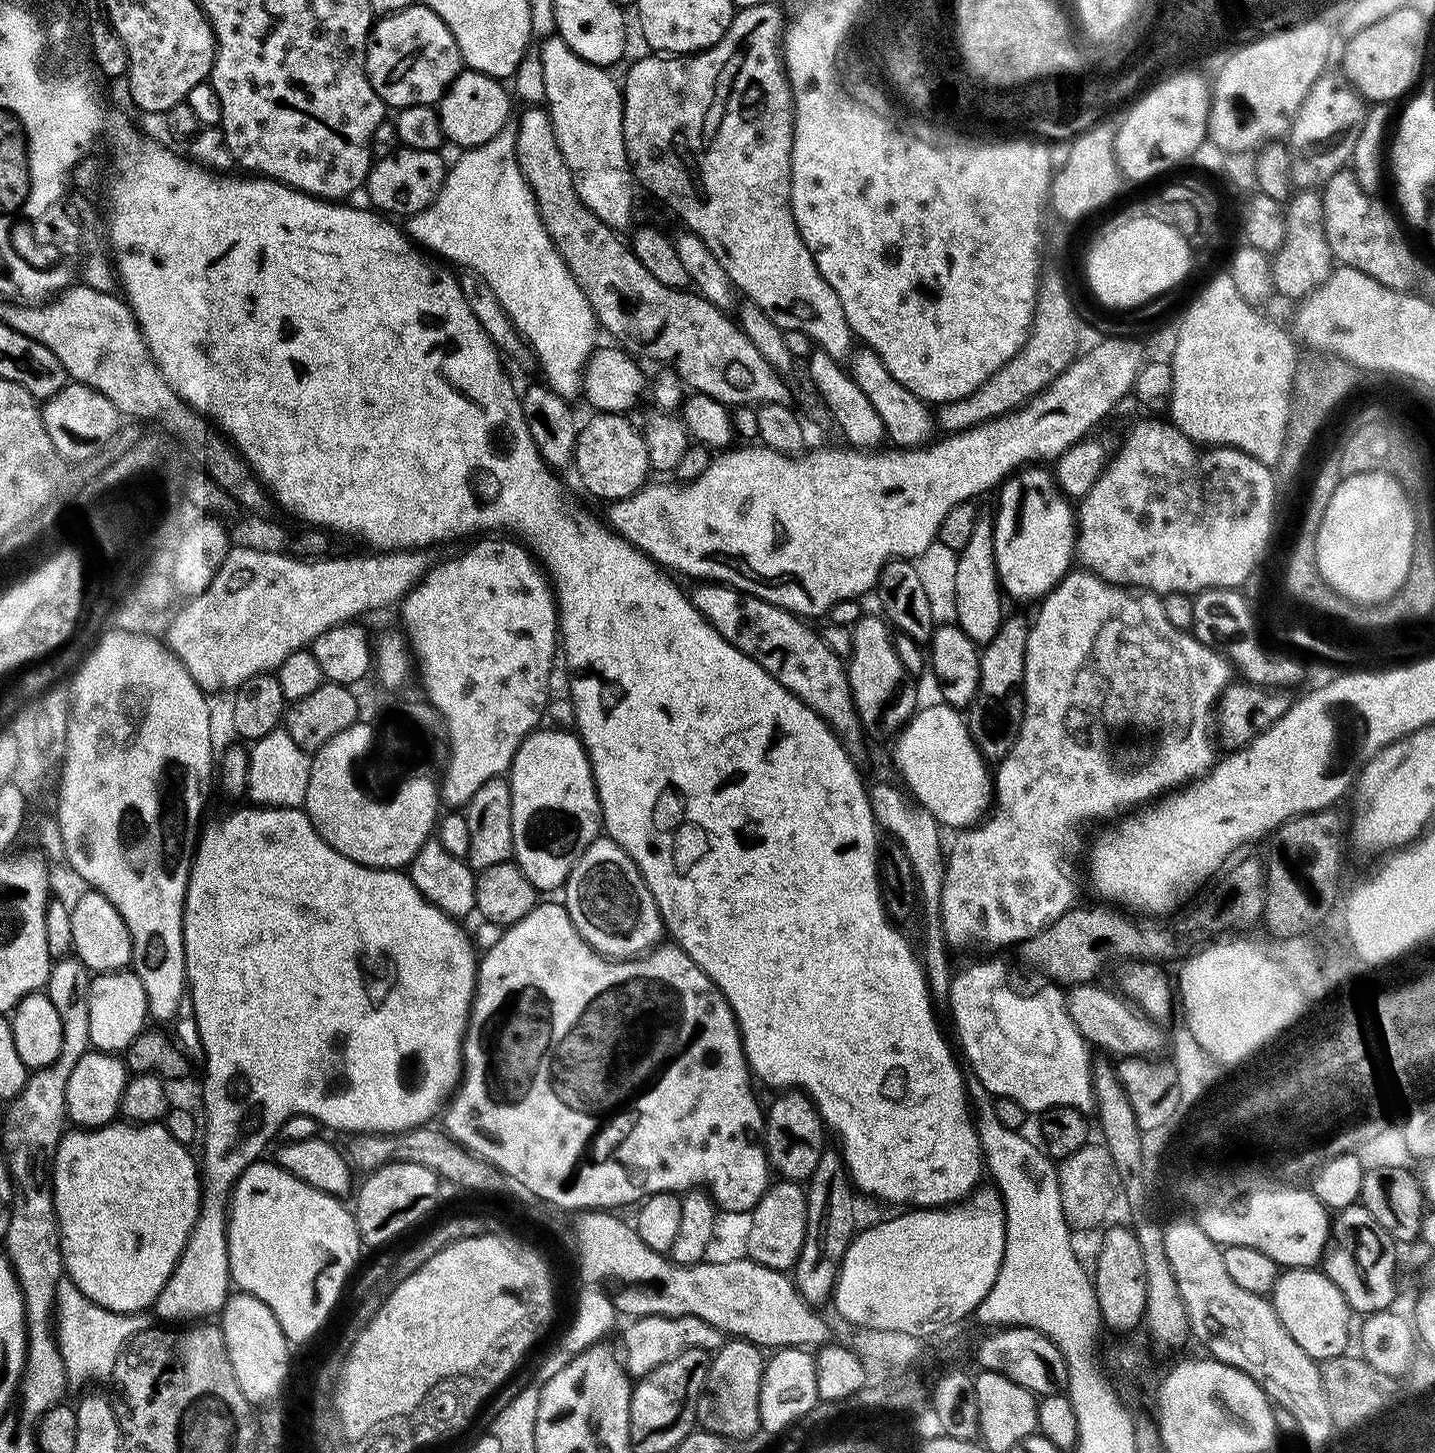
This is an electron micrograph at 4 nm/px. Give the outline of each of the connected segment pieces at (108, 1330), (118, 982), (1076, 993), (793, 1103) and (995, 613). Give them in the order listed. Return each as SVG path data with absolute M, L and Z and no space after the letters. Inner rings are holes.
M61 1277L56 1295L54 1327L56 1344L62 1354L69 1387L76 1388L94 1378L111 1377L121 1350L136 1333L144 1332L153 1327L153 1324L154 1318L149 1311L124 1313L106 1310L92 1299L86 1298L72 1279Z
M121 970L118 972L101 972L91 977L88 985L88 1001L90 1002L90 1045L97 1052L110 1052L113 1054L124 1054L127 1053L128 1047L140 1037L141 1032L145 1031L146 1023L149 1019L148 1014L148 1003L146 1002L146 990L142 990L142 982L138 982L135 972L131 970Z
M1100 982L1074 984L1067 989L1066 999L1068 1013L1084 1035L1089 1045L1105 1048L1119 1058L1138 1056L1141 1058L1160 1058L1165 1054L1170 1044L1169 1033L1164 1033L1159 1023L1144 1015L1131 1000L1125 998L1119 991L1111 987L1103 988Z
M788 1090L766 1108L766 1131L762 1136L764 1153L768 1156L768 1166L777 1177L793 1182L807 1181L814 1174L819 1156L824 1153L826 1129L816 1107L799 1090Z
M982 509L977 511L972 534L957 553L954 565L953 584L957 614L955 623L978 646L986 645L993 640L1004 617L1004 610L1002 610L1000 602L1000 600L1002 601L1002 592L994 562L993 519L993 513L989 509L988 511Z

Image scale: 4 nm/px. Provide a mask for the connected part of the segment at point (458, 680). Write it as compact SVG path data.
M492 538L477 539L480 541L473 548L466 549L461 556L456 556L453 560L444 560L441 564L440 561L433 563L423 580L418 581L409 590L398 608L401 618L404 619L402 628L410 641L411 655L418 665L418 680L420 676L425 690L428 691L426 699L439 709L449 728L450 755L444 770L446 778L441 779L440 782L440 793L441 799L446 804L449 803L448 806L452 808L465 807L473 797L475 790L478 790L483 782L492 777L505 775L511 769L513 756L517 752L518 746L543 721L544 707L550 699L549 692L546 694L548 679L552 676L552 663L558 660L558 609L554 588L545 569L537 563L533 553L523 543L517 542L515 539L512 539L513 541L488 539Z

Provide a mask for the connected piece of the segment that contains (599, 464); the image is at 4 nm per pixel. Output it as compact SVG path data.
M596 412L590 416L576 433L576 449L572 455L576 476L590 495L603 502L625 500L645 487L650 476L644 433L627 420L627 415L619 412Z

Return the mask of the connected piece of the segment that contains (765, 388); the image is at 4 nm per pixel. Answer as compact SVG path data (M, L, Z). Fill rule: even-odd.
M528 106L520 116L520 124L516 129L516 161L530 186L540 211L542 222L546 226L546 234L552 240L552 245L566 262L570 274L578 282L578 286L586 294L592 312L596 315L596 323L610 335L620 335L619 347L631 357L649 356L657 360L657 365L674 369L693 393L701 396L713 396L719 404L725 406L761 406L768 404L789 403L788 388L784 385L785 377L762 358L762 354L750 342L750 338L740 329L735 319L728 317L729 313L723 308L706 301L699 294L688 290L662 286L642 262L634 255L631 247L624 244L616 232L609 229L582 202L575 192L570 170L566 160L555 141L551 118L547 111L540 106ZM620 300L629 308L620 308Z

